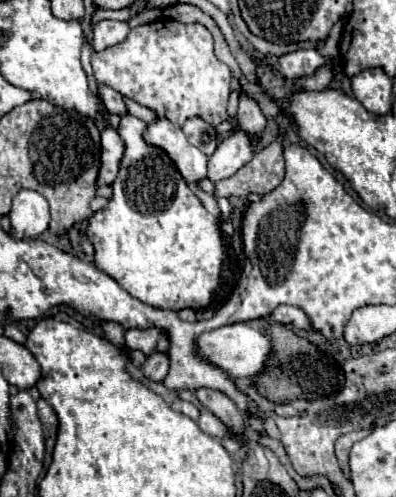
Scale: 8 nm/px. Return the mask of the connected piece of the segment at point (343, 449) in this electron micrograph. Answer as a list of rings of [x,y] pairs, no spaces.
[[[368,428],[366,432],[350,432],[350,434],[338,438],[338,444],[336,444],[336,456],[338,456],[338,462],[342,464],[342,470],[344,470],[346,478],[350,478],[350,470],[348,470],[348,452],[350,452],[352,444],[354,444],[356,440],[360,440],[362,436],[366,436],[370,430],[372,430],[372,428]]]

